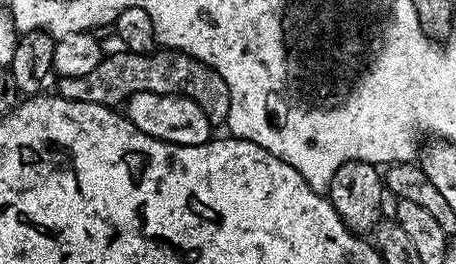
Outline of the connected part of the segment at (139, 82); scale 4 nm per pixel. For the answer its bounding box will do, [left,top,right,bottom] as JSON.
[57,50,230,126]

